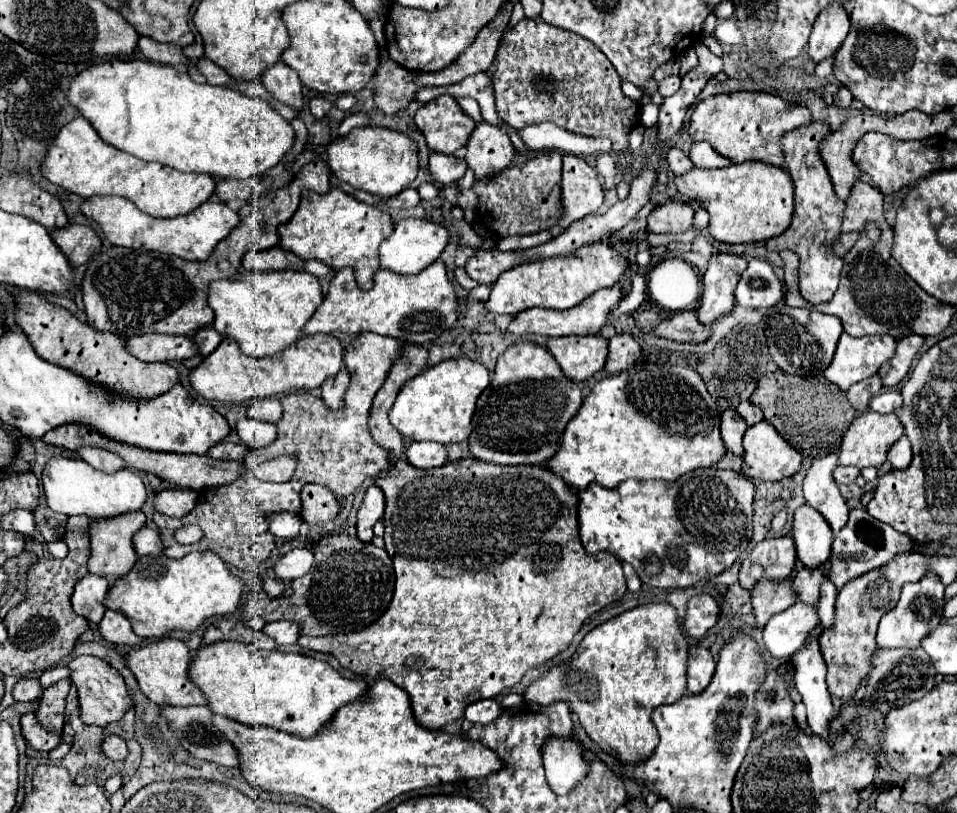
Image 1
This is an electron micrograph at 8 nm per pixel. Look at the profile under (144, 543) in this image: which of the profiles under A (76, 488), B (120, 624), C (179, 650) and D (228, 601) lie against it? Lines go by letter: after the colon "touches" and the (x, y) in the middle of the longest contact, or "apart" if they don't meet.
A: apart
B: apart
C: apart
D: touches (149, 554)

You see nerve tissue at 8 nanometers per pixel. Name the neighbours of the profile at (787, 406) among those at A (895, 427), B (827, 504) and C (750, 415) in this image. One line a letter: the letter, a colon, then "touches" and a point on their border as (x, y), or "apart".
A: touches (845, 433)
B: touches (826, 453)
C: touches (758, 407)

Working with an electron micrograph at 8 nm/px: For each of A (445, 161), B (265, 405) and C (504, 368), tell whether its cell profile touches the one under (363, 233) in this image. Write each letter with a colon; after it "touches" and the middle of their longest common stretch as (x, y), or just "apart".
A: apart
B: apart
C: apart

